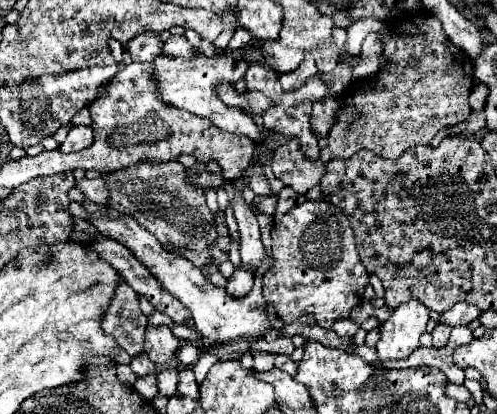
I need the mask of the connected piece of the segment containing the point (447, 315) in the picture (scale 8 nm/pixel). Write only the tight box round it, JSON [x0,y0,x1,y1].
[441,302,481,326]

